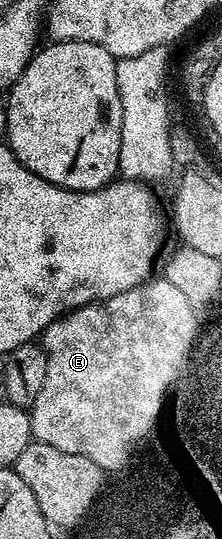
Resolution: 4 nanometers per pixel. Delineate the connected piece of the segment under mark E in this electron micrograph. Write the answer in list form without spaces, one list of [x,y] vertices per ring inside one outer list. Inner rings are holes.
[[[150,279],[131,291],[58,317],[39,338],[49,363],[43,391],[39,391],[31,406],[34,438],[61,451],[89,456],[102,465],[121,465],[130,446],[153,424],[166,382],[184,356],[192,335],[193,317],[185,295],[175,283],[164,279]]]

